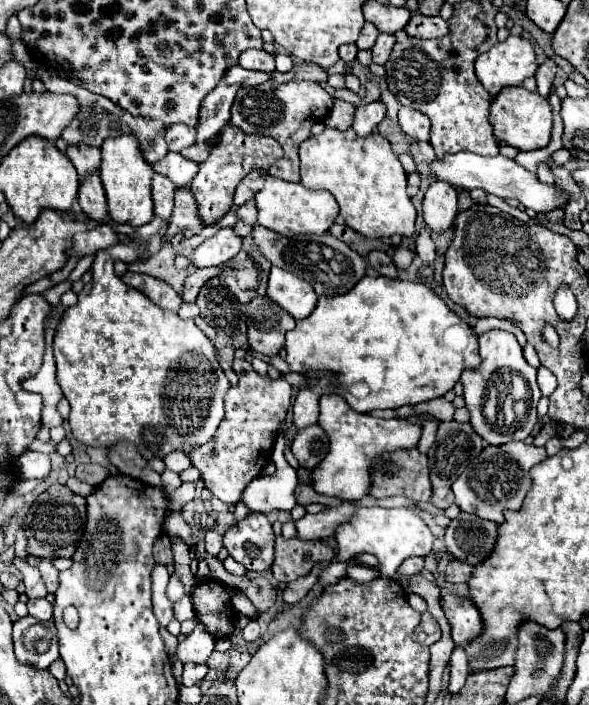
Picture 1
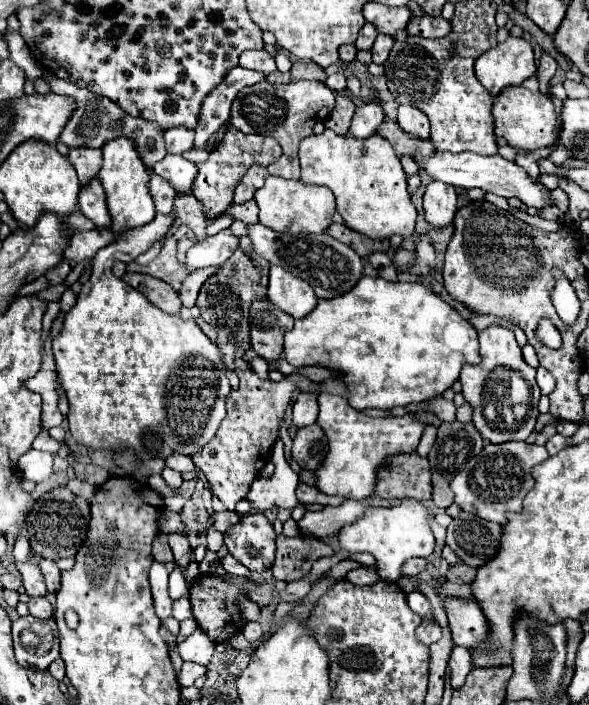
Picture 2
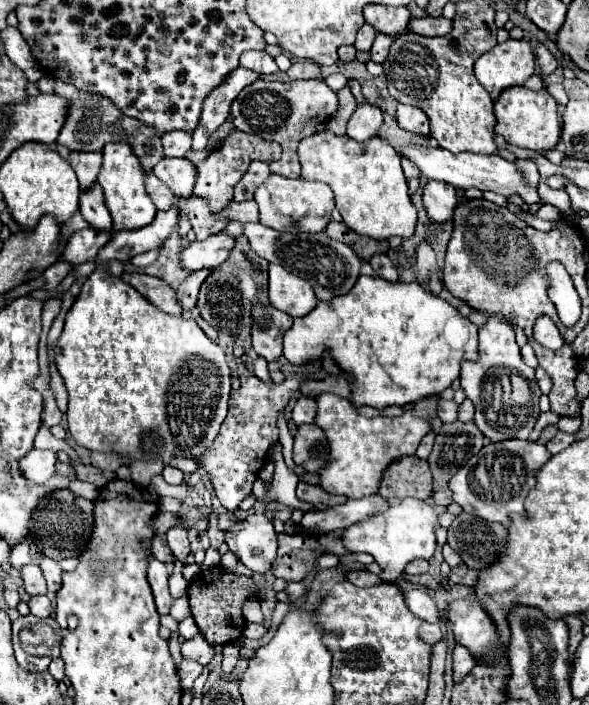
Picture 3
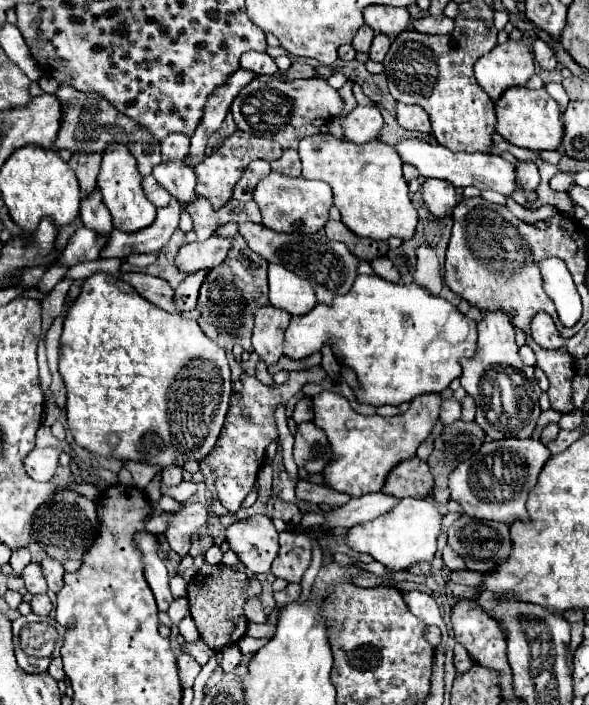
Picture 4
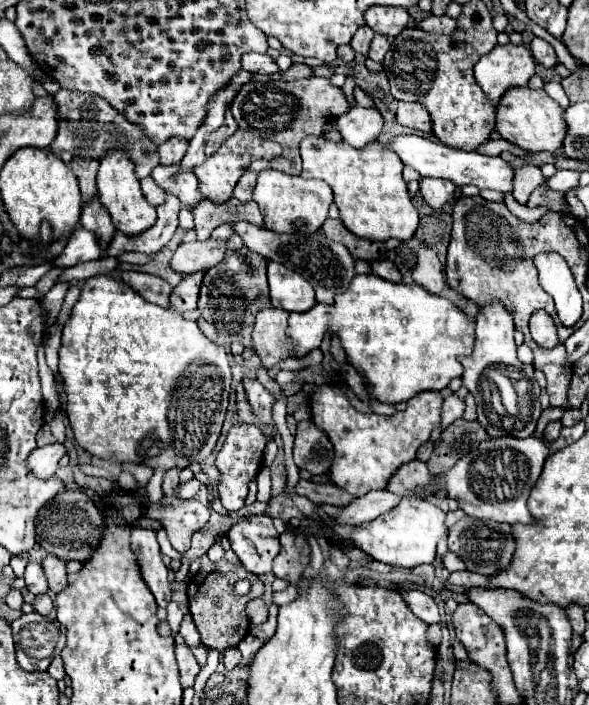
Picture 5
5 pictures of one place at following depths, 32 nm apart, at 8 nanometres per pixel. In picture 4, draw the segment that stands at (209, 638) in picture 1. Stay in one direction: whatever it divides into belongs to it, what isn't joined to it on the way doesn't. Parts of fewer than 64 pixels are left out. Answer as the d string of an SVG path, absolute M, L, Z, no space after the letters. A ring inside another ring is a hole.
M198 638L196 642L186 642L182 648L184 648L186 654L190 654L190 656L192 656L196 662L200 662L202 666L204 666L206 662L208 662L208 658L214 654L214 650L212 650L202 638Z

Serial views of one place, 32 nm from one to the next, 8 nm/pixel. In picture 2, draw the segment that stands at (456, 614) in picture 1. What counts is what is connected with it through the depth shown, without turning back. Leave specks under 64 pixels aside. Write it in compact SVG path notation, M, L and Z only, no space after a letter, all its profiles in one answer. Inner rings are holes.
M446 598L446 616L450 620L452 640L456 646L472 648L486 640L488 624L480 606L472 598Z

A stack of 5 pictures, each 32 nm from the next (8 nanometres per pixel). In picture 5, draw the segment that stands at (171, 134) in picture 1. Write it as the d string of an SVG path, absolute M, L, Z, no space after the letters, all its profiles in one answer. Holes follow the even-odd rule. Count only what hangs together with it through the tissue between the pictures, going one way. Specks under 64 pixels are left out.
M180 136L168 138L168 142L164 142L160 146L160 164L168 166L168 164L180 162L184 158L186 150L188 150L188 140L186 138L180 138Z

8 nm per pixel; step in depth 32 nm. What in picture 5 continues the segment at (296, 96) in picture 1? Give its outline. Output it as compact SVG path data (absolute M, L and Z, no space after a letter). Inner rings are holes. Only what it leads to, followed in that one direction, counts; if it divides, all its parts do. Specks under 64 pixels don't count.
M304 78L304 80L252 80L240 88L236 98L230 104L230 112L238 122L238 128L244 128L256 136L272 138L282 146L282 156L270 160L274 170L280 170L290 176L298 176L302 170L298 144L306 136L320 136L326 124L348 110L348 100L342 90L332 86L326 78Z

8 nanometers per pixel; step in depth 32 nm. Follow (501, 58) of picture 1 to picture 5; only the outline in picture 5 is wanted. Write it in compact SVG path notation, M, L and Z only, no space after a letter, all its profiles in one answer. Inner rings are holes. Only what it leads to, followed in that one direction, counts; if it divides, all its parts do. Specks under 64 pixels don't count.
M504 44L496 46L492 52L484 54L474 64L476 82L482 86L484 94L498 104L502 94L514 86L526 86L534 76L536 62L526 44Z

